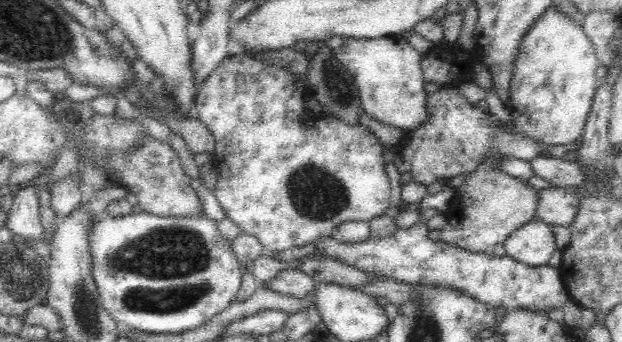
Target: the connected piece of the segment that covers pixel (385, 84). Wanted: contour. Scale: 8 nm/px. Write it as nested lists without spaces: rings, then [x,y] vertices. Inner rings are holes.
[[[385,36],[375,39],[326,38],[325,45],[333,49],[335,58],[342,63],[345,70],[351,73],[357,88],[362,111],[373,119],[399,127],[413,129],[427,119],[423,89],[426,83],[422,75],[422,54],[417,52],[407,41]]]

